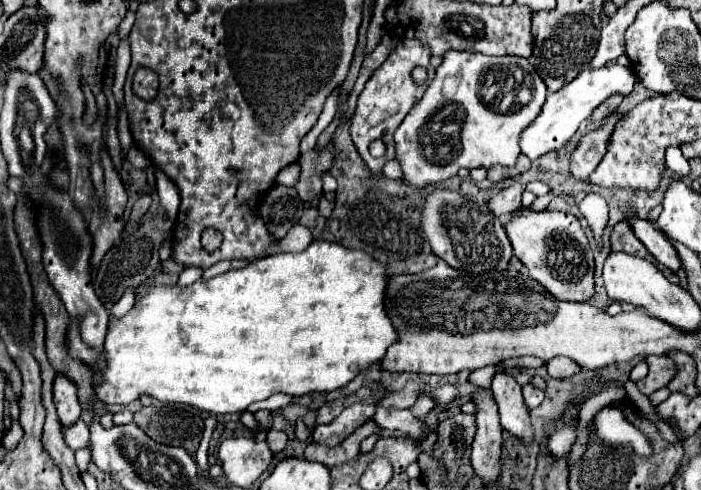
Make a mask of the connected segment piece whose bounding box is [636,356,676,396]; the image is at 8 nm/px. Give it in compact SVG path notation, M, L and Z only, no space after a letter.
M666 356L666 358L646 358L646 362L648 362L648 368L650 368L648 376L644 378L644 384L642 384L642 380L638 380L636 386L642 394L650 396L652 392L668 386L668 382L676 376L676 364L670 356Z

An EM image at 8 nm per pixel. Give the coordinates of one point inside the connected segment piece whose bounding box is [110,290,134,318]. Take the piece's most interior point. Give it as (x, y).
(126, 302)

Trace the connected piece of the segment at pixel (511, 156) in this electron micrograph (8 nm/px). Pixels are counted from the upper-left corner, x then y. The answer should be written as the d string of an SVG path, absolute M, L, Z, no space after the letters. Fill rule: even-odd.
M446 52L436 78L426 88L422 100L404 118L394 134L396 158L402 164L404 180L414 186L426 186L430 182L442 182L458 174L460 168L490 168L496 164L514 166L520 154L518 138L522 130L530 126L542 112L546 98L546 84L536 74L534 66L526 58L518 56L482 56L474 52ZM526 86L528 96L518 98L518 90Z

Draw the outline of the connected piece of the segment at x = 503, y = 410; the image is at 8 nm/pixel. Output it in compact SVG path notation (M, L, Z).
M496 364L498 372L492 378L492 392L498 404L498 412L500 412L500 424L504 430L508 430L510 434L518 436L524 442L532 440L532 426L530 426L530 414L528 408L522 400L522 390L520 384L510 376L504 374L504 370L500 370L502 364Z

